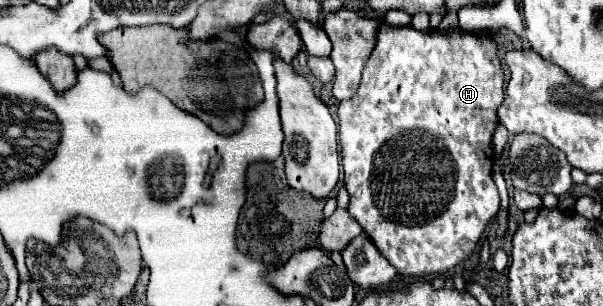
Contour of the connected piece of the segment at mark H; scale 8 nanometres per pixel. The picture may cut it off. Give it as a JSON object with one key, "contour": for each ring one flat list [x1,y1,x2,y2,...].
{"contour":[[380,23,376,35,376,47,362,71,362,83,356,95,338,105,338,141,342,147,342,167,344,167,344,183,350,193,348,211,360,223,364,233,368,233,380,253,398,269,402,275,428,277,442,271,452,269,460,261,468,259,476,249,486,225,500,209,500,195,492,181,492,135,498,127,496,109,504,101,504,73,502,61,498,57,498,43,490,35,458,31,458,33,422,33,414,27,392,27,388,23]]}

